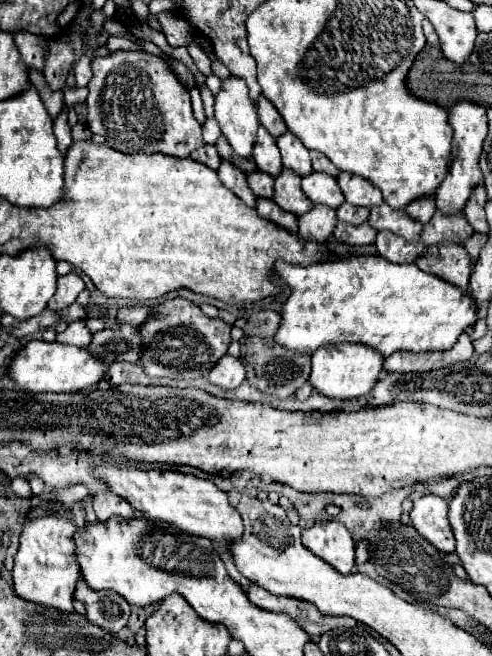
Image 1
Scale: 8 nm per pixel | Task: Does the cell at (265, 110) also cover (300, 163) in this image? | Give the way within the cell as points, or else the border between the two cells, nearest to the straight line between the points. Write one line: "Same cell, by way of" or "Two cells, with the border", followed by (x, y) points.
Two cells, with the border (275, 140), (277, 138), (280, 138), (280, 135), (283, 135), (284, 133), (286, 133), (286, 131), (289, 130)

